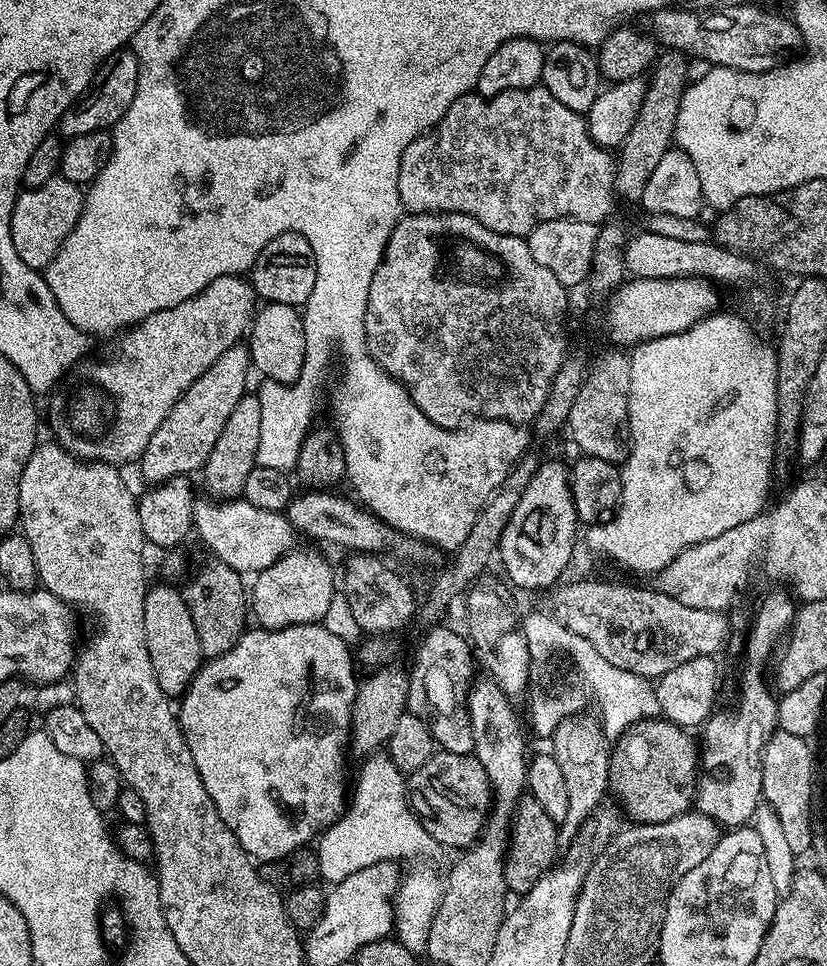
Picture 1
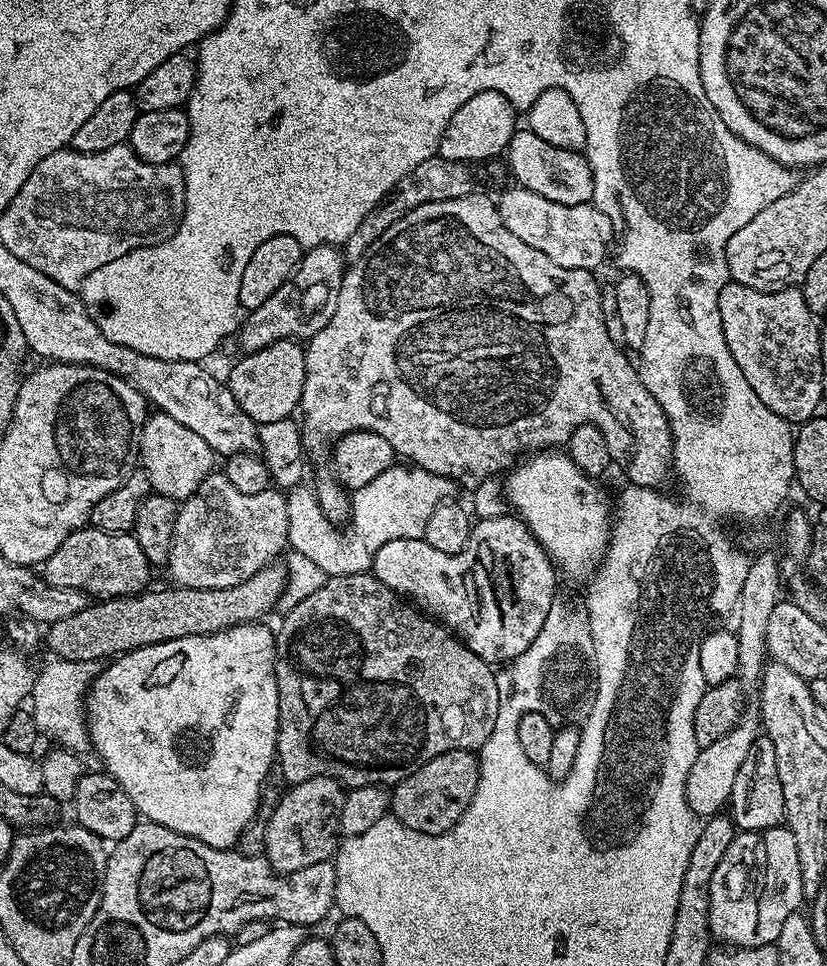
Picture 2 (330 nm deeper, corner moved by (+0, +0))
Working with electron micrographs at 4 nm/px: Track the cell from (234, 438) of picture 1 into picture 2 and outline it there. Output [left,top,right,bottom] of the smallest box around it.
[226,340,306,426]

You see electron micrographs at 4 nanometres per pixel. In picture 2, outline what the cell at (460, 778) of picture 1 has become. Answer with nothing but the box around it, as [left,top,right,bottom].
[390,750,480,836]

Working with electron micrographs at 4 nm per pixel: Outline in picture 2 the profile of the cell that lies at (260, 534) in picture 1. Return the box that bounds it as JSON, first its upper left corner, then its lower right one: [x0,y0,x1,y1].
[138,411,214,502]

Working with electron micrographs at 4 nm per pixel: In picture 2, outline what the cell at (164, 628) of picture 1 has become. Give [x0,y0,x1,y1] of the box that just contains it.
[42,526,153,600]

